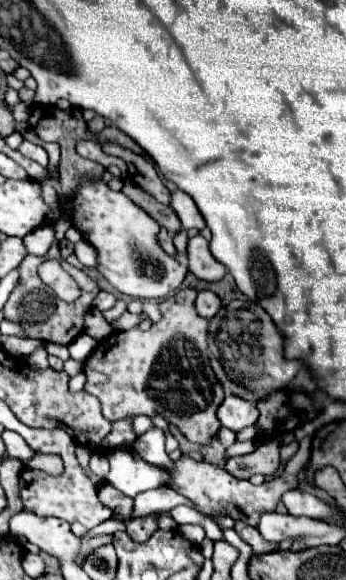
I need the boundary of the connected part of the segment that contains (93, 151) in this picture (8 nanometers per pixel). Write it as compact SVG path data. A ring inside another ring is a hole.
M79 141L76 145L76 151L83 158L101 163L105 169L107 169L109 165L117 165L117 167L121 167L121 169L125 169L125 167L127 167L123 159L119 159L119 157L111 157L111 155L103 153L101 145L99 145L99 143L95 143L95 141Z

